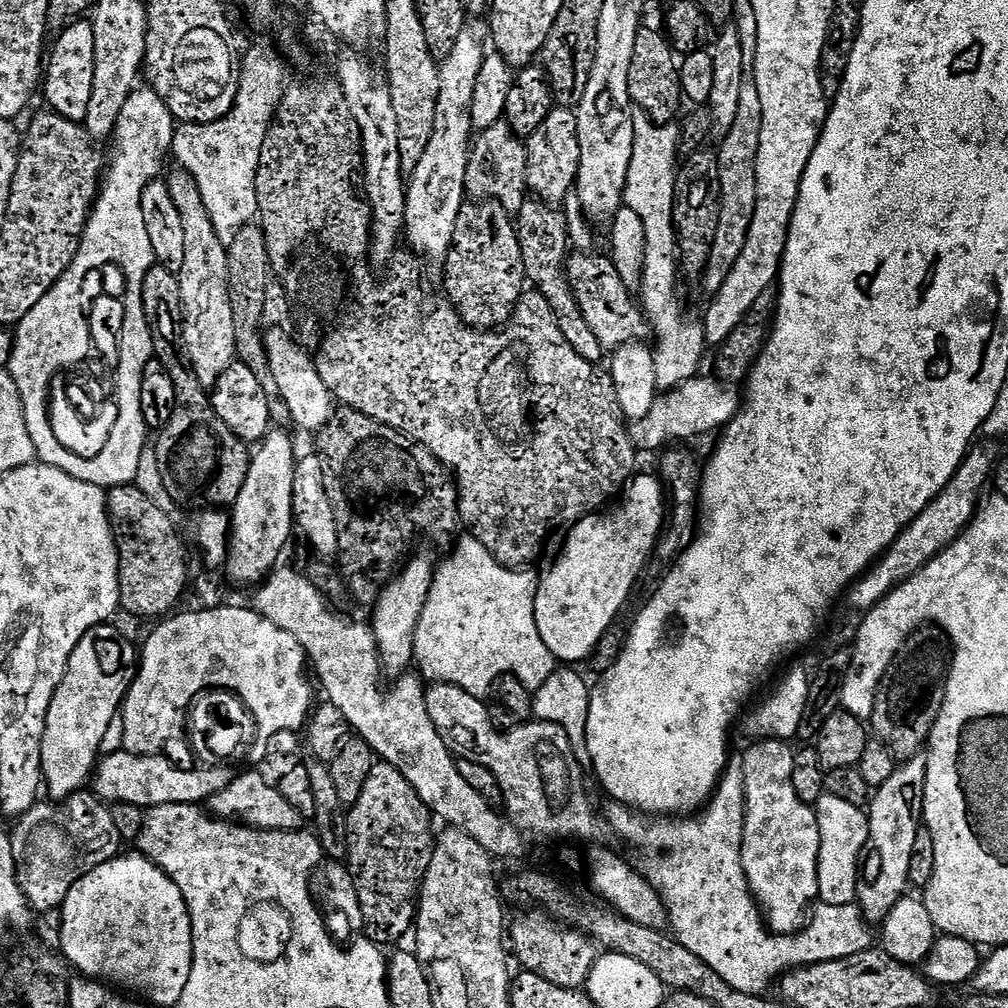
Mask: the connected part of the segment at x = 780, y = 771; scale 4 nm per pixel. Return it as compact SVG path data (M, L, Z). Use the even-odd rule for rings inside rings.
M761 740L751 745L753 748L748 753L743 753L743 766L745 770L745 840L743 850L743 862L745 874L751 884L751 890L763 911L763 917L767 926L777 935L794 935L800 933L809 924L810 913L817 903L820 891L818 890L818 854L820 853L820 831L818 830L818 818L816 817L815 807L802 798L794 790L794 758L796 752L791 743L782 740Z

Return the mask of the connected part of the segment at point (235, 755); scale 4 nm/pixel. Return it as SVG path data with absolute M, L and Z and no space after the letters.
M211 690L203 692L187 713L186 736L199 763L208 768L220 768L249 755L256 740L256 723L237 693Z

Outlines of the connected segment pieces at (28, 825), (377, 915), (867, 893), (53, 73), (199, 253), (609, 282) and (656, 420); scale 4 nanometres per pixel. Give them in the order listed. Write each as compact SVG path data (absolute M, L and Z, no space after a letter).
M81 790L63 802L47 803L19 817L15 821L16 829L13 827L10 832L16 877L28 903L37 913L55 913L63 908L66 894L70 894L70 886L74 886L78 878L122 852L111 807L99 796Z
M377 762L362 798L348 808L348 823L346 863L362 902L363 931L372 943L387 946L409 935L416 923L422 872L412 868L412 852L427 853L433 847L434 817L398 769Z
M924 754L907 757L894 774L890 774L889 780L875 789L866 809L868 847L862 860L858 905L869 922L887 919L896 903L909 891L914 846L924 818L926 778L930 774L930 760L926 757Z
M76 18L55 37L56 45L51 45L46 56L46 71L42 77L42 96L48 99L47 107L64 118L83 121L90 106L90 93L94 90L94 30L88 18Z
M183 170L167 173L169 192L182 218L185 235L185 261L179 270L180 293L184 303L184 345L194 372L206 390L212 390L222 374L237 359L233 306L231 305L228 246L215 232L211 214L199 193L198 182Z
M573 251L567 259L567 273L574 298L582 315L605 350L615 350L649 339L650 325L633 289L622 282L618 270L607 255L595 256L595 251Z
M703 376L687 380L685 384L657 395L650 414L646 414L646 418L631 425L632 443L637 449L660 447L663 449L673 442L680 442L676 440L700 436L703 432L715 433L728 427L728 423L735 418L737 412L741 411L741 389L737 385L724 383L723 379L711 380L710 377Z

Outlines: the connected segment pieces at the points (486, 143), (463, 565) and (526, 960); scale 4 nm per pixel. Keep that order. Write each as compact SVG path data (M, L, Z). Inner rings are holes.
M506 122L490 126L475 137L468 153L465 193L473 201L497 200L506 211L517 214L530 196L526 178L527 161L527 143L516 136Z
M465 534L456 544L456 550L452 558L445 562L444 565L435 569L435 576L432 582L432 589L426 598L425 609L422 610L421 620L418 622L417 633L414 634L414 650L415 667L418 669L419 675L425 681L432 684L453 684L462 690L466 690L472 696L481 698L487 697L492 691L493 684L502 676L513 675L519 678L526 687L533 690L540 688L553 671L558 667L558 661L555 656L550 654L550 650L546 646L546 642L542 642L542 634L538 634L538 622L534 618L534 602L536 601L536 592L540 589L541 577L535 576L532 570L517 570L515 568L506 568L499 564L490 554L490 550L486 550L486 546L482 546L482 542L478 542L475 536Z
M536 911L540 912L524 912L513 924L511 921L510 944L511 947L512 944L516 947L517 958L524 963L523 967L527 971L538 973L551 984L563 988L583 989L588 983L588 972L598 955L596 941L572 926L556 928L557 921L552 921L547 911Z

